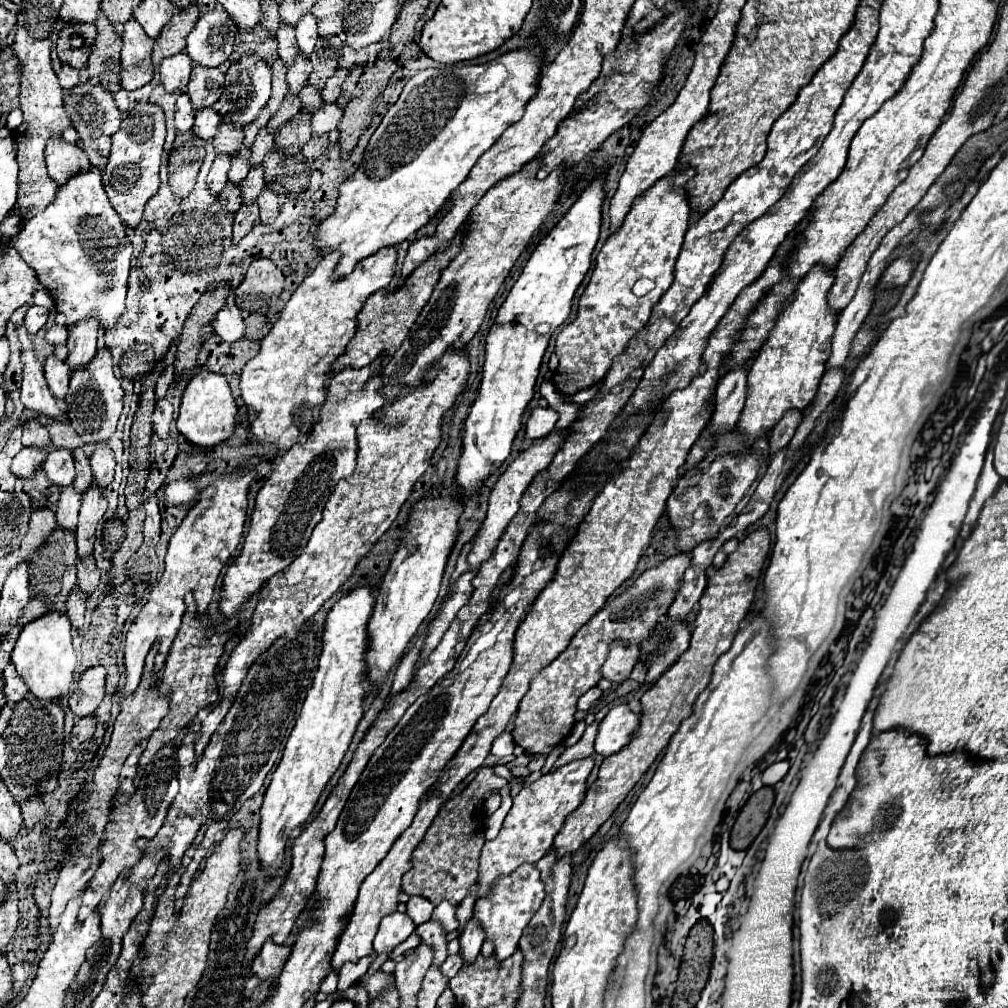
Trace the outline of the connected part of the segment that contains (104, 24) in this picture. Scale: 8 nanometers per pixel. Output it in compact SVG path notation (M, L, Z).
M98 15L96 19L98 35L94 39L94 49L88 57L88 79L100 79L102 87L116 95L122 89L120 79L120 49L122 39L118 33L114 33L110 21L104 15Z

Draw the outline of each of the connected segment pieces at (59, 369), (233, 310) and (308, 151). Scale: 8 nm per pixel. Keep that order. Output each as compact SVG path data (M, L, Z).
M48 355L46 361L44 361L44 377L46 377L50 393L56 399L64 399L68 379L70 379L70 369L64 365L64 361L56 359L54 355Z
M224 305L224 309L214 319L214 333L220 335L224 341L234 343L244 335L244 319L242 311L236 305Z
M324 135L324 137L312 137L312 139L302 147L302 157L308 159L308 161L316 161L316 159L324 153L326 145L328 145L328 135Z

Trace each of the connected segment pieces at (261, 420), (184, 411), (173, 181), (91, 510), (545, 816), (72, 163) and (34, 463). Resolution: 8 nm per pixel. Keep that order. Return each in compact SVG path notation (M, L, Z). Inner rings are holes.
M396 249L382 251L362 259L346 279L332 279L338 253L328 253L320 259L316 269L304 277L286 303L280 319L262 339L260 353L250 359L240 377L242 399L250 417L250 441L274 443L278 449L288 449L308 435L320 417L326 401L327 383L332 363L344 355L346 345L356 333L356 315L362 303L378 289L390 285L396 275Z
M202 371L202 373L196 373L192 377L192 381L188 383L188 387L182 395L176 427L194 445L200 445L200 447L220 445L234 435L236 411L238 409L236 409L234 397L230 393L230 387L228 387L224 375Z
M192 131L178 133L168 155L168 185L178 199L184 199L198 177L204 159L204 141Z
M96 485L90 487L82 495L82 507L80 507L80 517L78 517L78 527L76 527L76 545L78 545L78 557L84 559L92 553L94 539L96 539L96 525L102 519L106 511L106 499L102 497L102 491L96 489Z
M592 757L570 761L570 763L554 769L552 773L542 775L538 781L524 787L514 797L514 805L512 805L510 813L506 815L498 837L492 841L486 841L482 847L480 871L478 871L478 881L480 881L478 895L486 895L492 881L498 875L512 873L522 863L536 863L542 855L548 853L548 849L552 847L552 841L558 835L558 831L562 829L566 817L582 803L584 793L586 793L586 779L588 779L592 767L594 767Z
M52 139L46 145L46 165L48 165L48 175L58 183L66 183L74 171L82 171L82 167L90 167L90 161L86 153L76 147L66 143L64 139Z
M24 447L12 461L12 475L18 479L32 479L34 471L42 465L42 461L48 455L48 447L44 449L32 449L32 447Z

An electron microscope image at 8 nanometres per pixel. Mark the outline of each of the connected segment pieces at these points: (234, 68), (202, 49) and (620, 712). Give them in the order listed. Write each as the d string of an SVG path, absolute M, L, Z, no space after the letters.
M252 55L232 63L230 69L226 71L226 83L220 97L218 109L220 119L226 119L226 123L230 123L232 127L246 127L248 123L252 123L260 109L264 109L270 99L270 81L272 81L270 67L260 57Z
M224 9L202 13L186 37L186 55L190 55L194 65L218 67L230 57L236 31Z
M628 705L612 707L598 727L594 751L604 757L620 751L632 739L636 727L638 727L638 715L632 713Z

